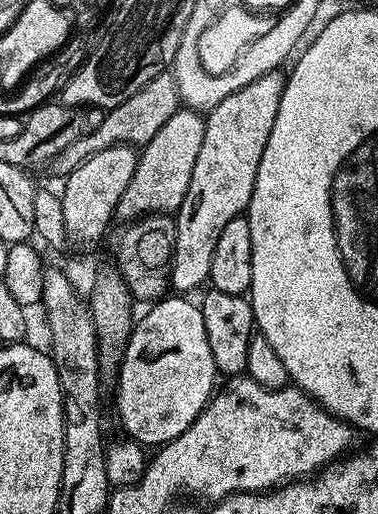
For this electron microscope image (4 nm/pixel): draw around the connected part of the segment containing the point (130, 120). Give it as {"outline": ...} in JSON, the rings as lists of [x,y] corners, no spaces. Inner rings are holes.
{"outline":[[[167,71],[156,75],[156,79],[144,83],[144,87],[140,87],[140,91],[136,91],[136,95],[124,99],[124,103],[120,103],[115,109],[105,110],[103,117],[106,118],[95,129],[93,126],[84,136],[76,139],[76,143],[68,143],[68,147],[64,147],[49,162],[48,168],[54,173],[59,173],[59,178],[65,179],[69,177],[72,170],[80,167],[80,163],[84,163],[89,157],[100,151],[115,147],[146,145],[152,139],[152,135],[156,135],[156,131],[160,131],[160,127],[164,127],[164,123],[168,123],[168,119],[172,119],[172,115],[177,113],[179,108],[178,84],[173,72]]]}

